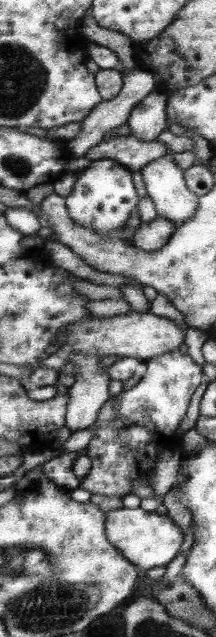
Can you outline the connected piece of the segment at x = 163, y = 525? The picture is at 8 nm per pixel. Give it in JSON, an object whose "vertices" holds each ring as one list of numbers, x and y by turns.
{"vertices":[[122,507,107,511,104,516,108,541,111,541,123,557,141,572,168,565,176,557,184,541,180,535,180,529,174,526,174,522,167,515,160,516,155,511,146,512,139,507,134,509]]}

